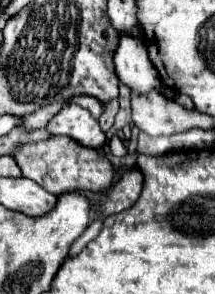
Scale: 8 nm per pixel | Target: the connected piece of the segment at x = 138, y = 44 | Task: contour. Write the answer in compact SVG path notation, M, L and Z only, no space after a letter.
M121 37L119 47L115 49L115 73L137 93L149 93L159 81L159 75L149 61L147 45L139 37Z

